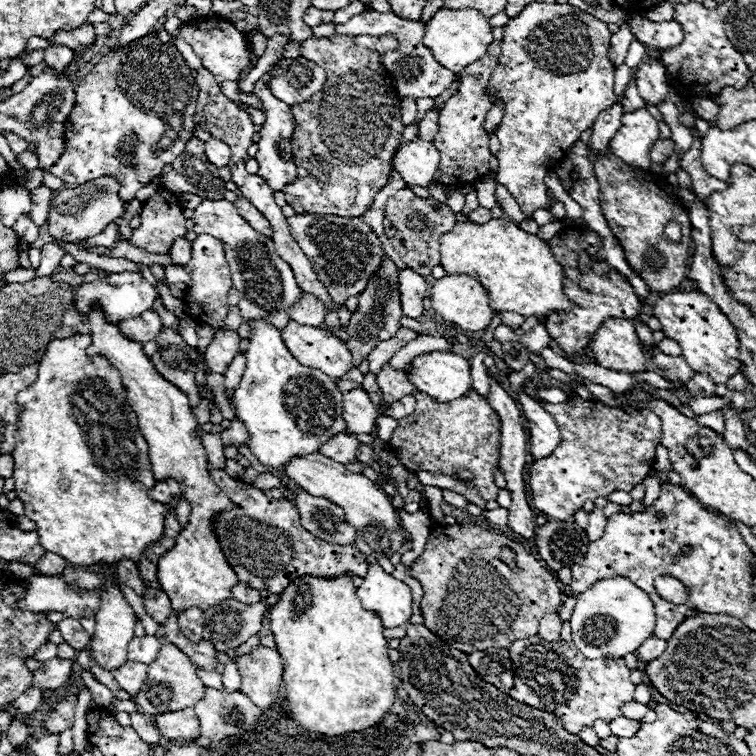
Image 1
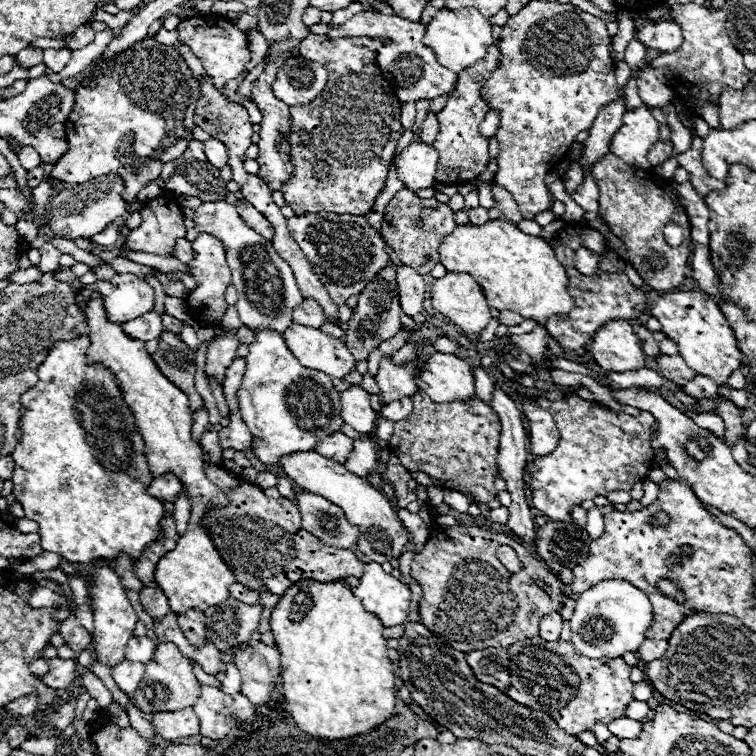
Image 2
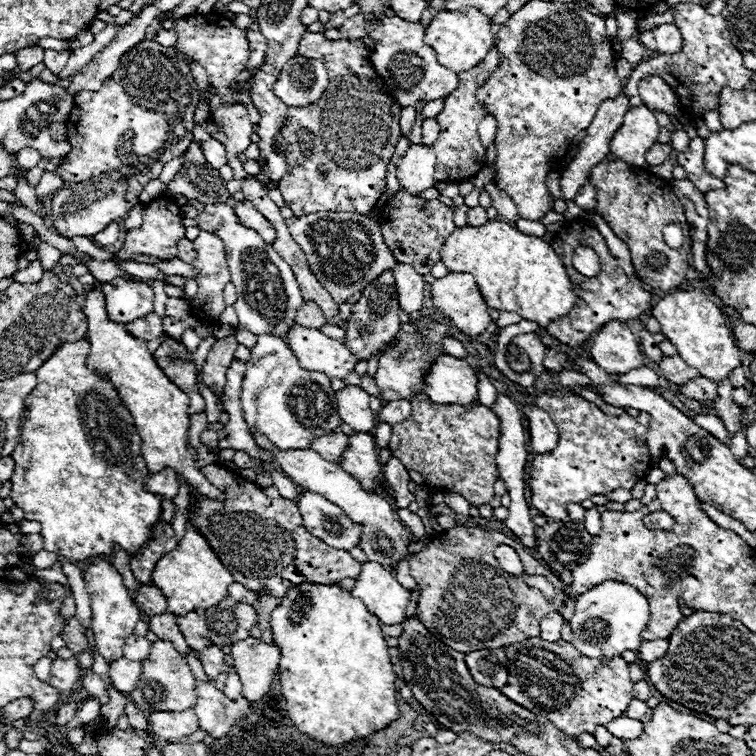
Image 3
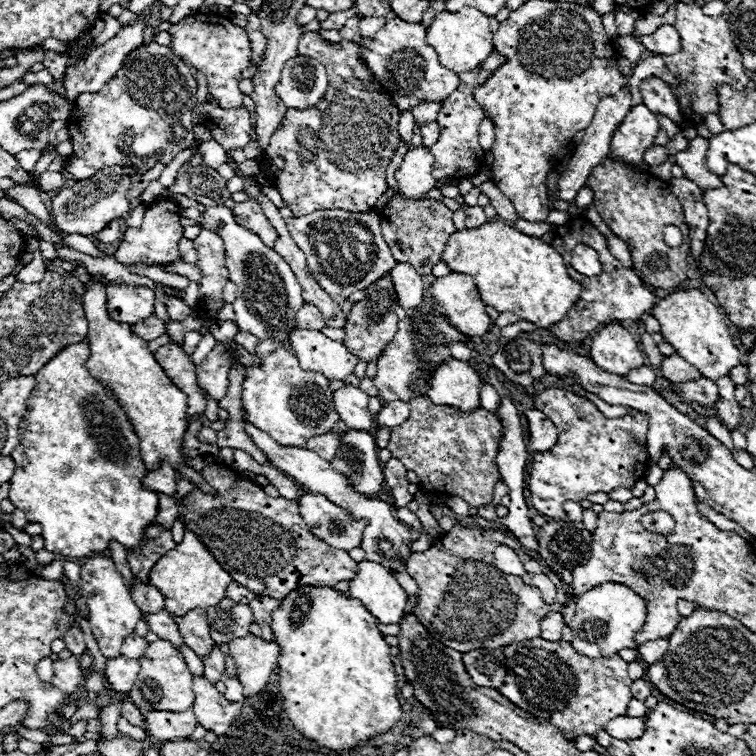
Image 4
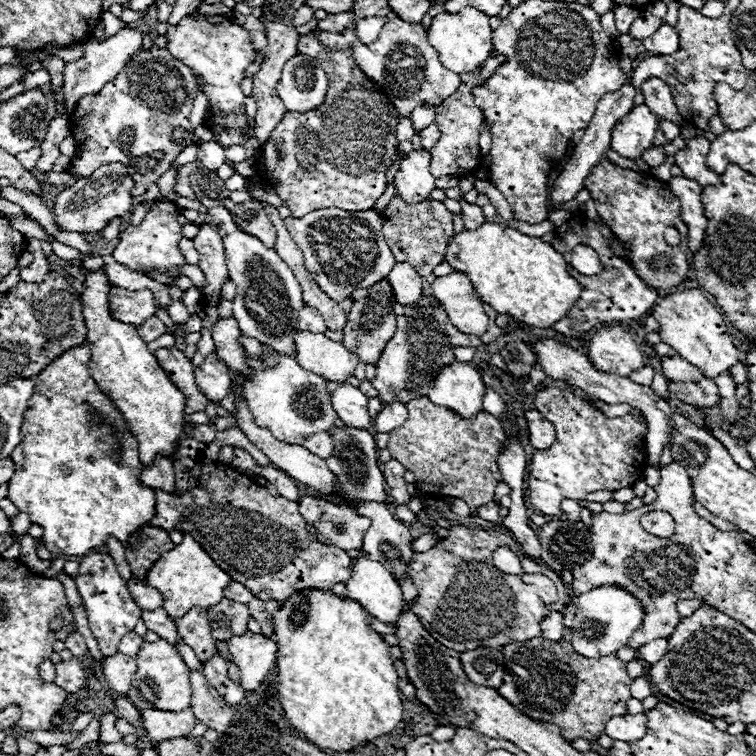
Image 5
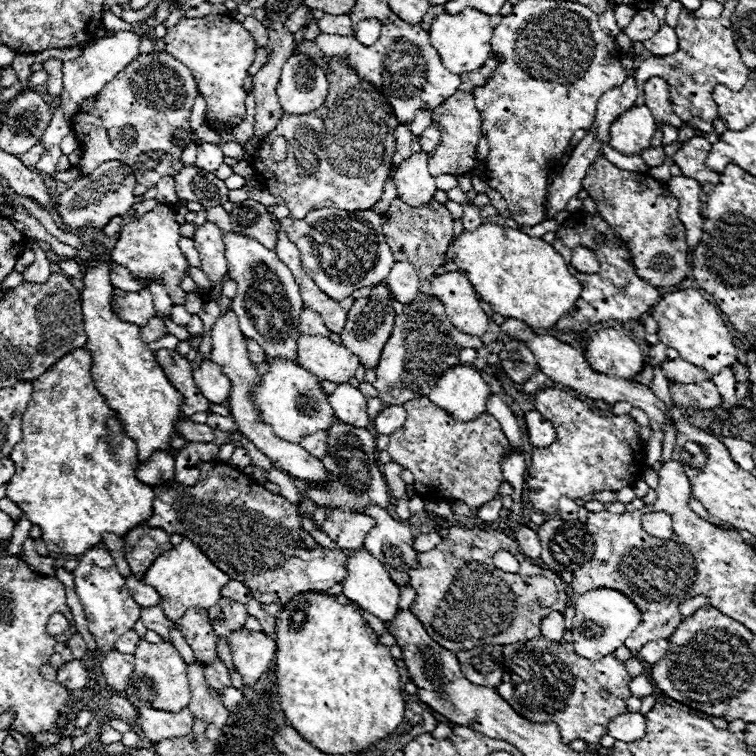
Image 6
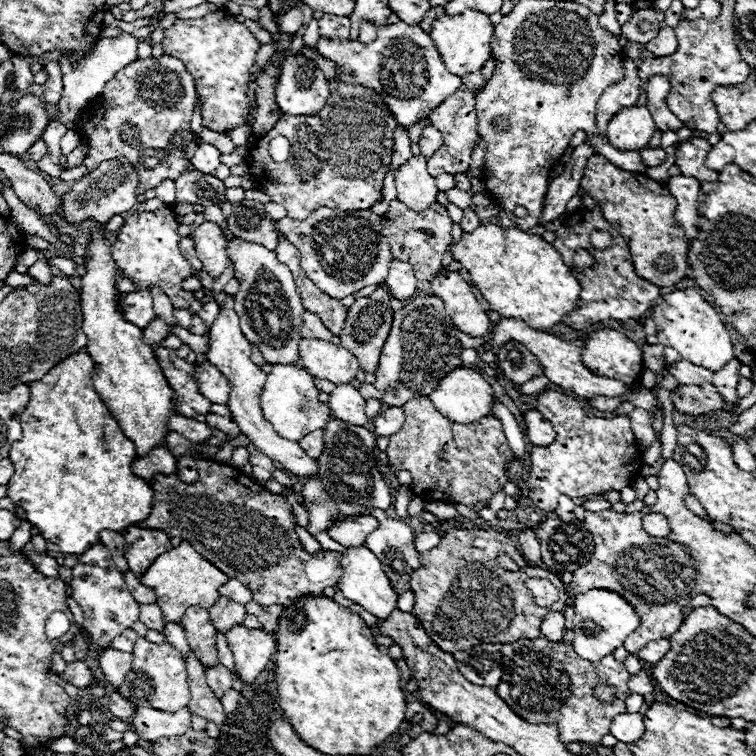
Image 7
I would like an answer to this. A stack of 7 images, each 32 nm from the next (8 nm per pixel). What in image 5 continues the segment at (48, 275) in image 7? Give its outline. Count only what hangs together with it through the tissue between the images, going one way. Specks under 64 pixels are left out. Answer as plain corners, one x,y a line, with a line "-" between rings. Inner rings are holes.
28,238
28,250
34,254
34,262
28,264
20,272
20,276
24,282
42,282
46,278
46,274
50,272
50,264
48,264
48,258
44,256
44,252
40,248
40,240

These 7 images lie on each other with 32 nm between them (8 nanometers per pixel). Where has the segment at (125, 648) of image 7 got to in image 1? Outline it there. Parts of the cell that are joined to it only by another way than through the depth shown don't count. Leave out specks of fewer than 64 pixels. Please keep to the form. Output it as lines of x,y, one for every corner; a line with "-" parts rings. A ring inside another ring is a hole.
134,636
128,644
128,660
132,662
142,662
142,664
150,664
156,658
160,642
154,636

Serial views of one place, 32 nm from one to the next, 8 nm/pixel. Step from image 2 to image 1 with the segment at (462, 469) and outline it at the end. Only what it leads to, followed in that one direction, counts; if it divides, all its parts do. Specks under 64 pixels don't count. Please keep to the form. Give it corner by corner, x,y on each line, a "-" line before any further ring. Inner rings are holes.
474,390
466,398
452,402
436,402
424,392
416,392
414,398
414,412
406,416
406,420
398,422
390,438
390,448
396,458
400,458
410,472
426,470
454,478
458,470
468,470
472,472
472,478
458,480
472,484
482,500
494,500
498,492
494,484
494,468
500,456
500,418
492,406

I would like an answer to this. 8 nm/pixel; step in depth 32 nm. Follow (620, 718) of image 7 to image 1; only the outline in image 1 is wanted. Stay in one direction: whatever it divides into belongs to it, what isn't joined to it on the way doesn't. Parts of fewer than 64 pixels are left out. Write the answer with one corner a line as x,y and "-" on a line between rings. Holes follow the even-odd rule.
618,716
618,718
614,718
608,726
610,726
610,732
612,732
614,736
622,738
622,736
636,736
636,732
638,732
638,728
640,728
640,722
630,720
630,718
624,718
624,716

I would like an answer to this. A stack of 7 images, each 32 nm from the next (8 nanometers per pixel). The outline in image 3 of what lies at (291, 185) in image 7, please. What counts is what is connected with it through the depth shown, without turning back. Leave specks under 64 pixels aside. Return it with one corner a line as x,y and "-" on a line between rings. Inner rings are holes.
308,32
300,40
298,54
306,58
320,60
328,70
328,90
324,96
306,108
288,108
286,124
282,132
274,138
274,148
280,148
286,154
288,172
278,182
278,190
284,196
286,206
294,212
294,216
306,216
320,210
338,210
338,212
356,212
368,214
374,210
378,198
386,190
386,166
394,154
394,148
400,134
400,106
388,94
384,82
374,72
368,62
368,44
362,40
326,40
322,34

